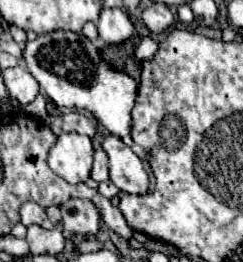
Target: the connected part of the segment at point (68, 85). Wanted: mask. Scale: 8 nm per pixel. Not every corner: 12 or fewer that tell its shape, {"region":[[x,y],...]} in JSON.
{"region":[[83,33],[25,47],[41,89],[85,109],[115,137],[131,133],[137,81]]}

